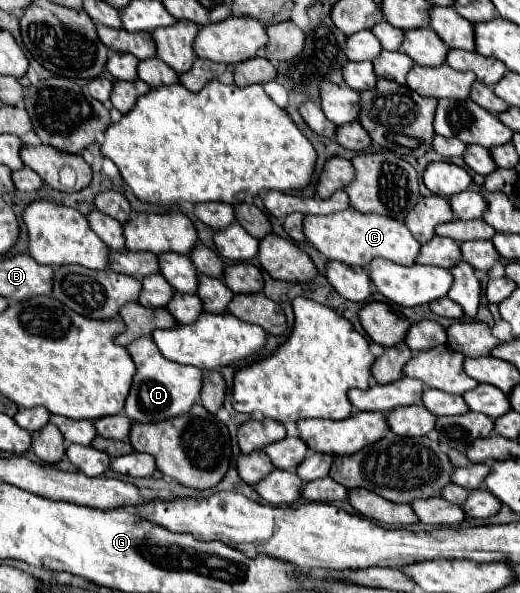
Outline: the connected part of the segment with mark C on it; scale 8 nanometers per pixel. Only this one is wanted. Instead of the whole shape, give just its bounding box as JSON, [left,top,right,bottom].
[304,208,420,268]

